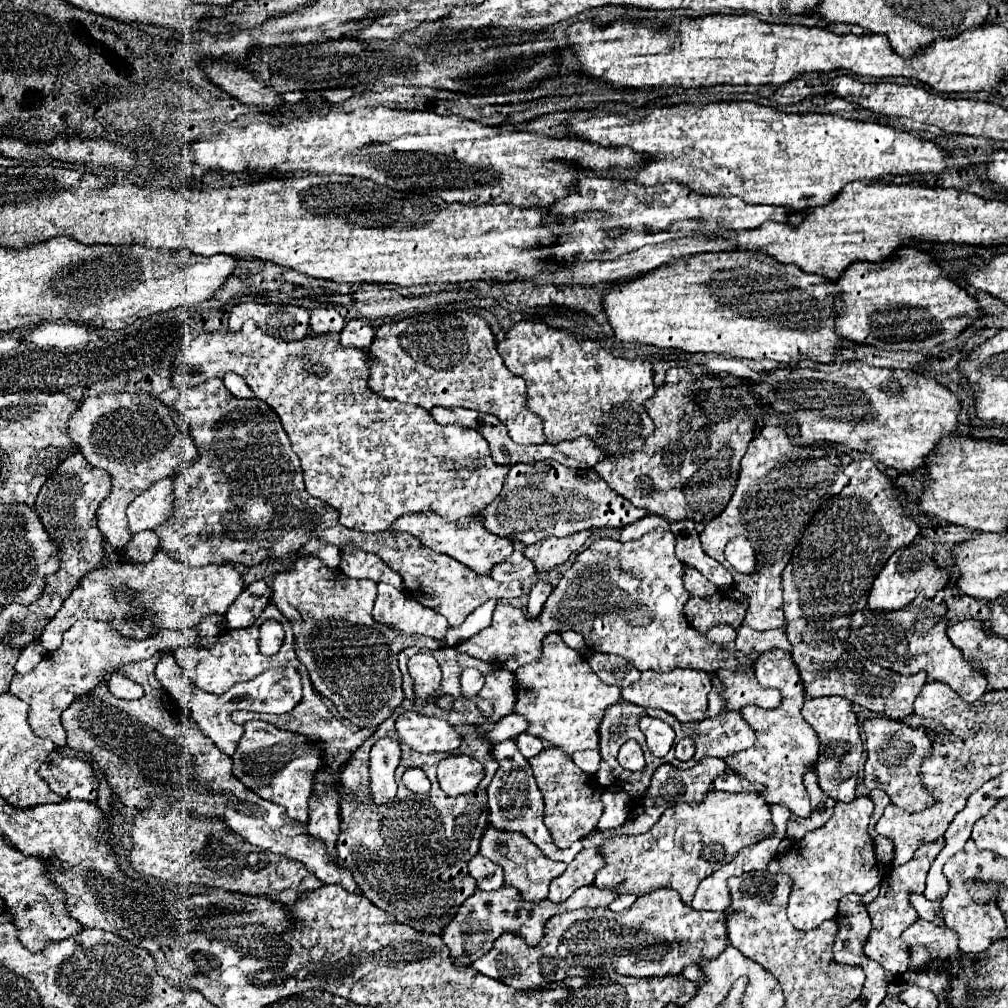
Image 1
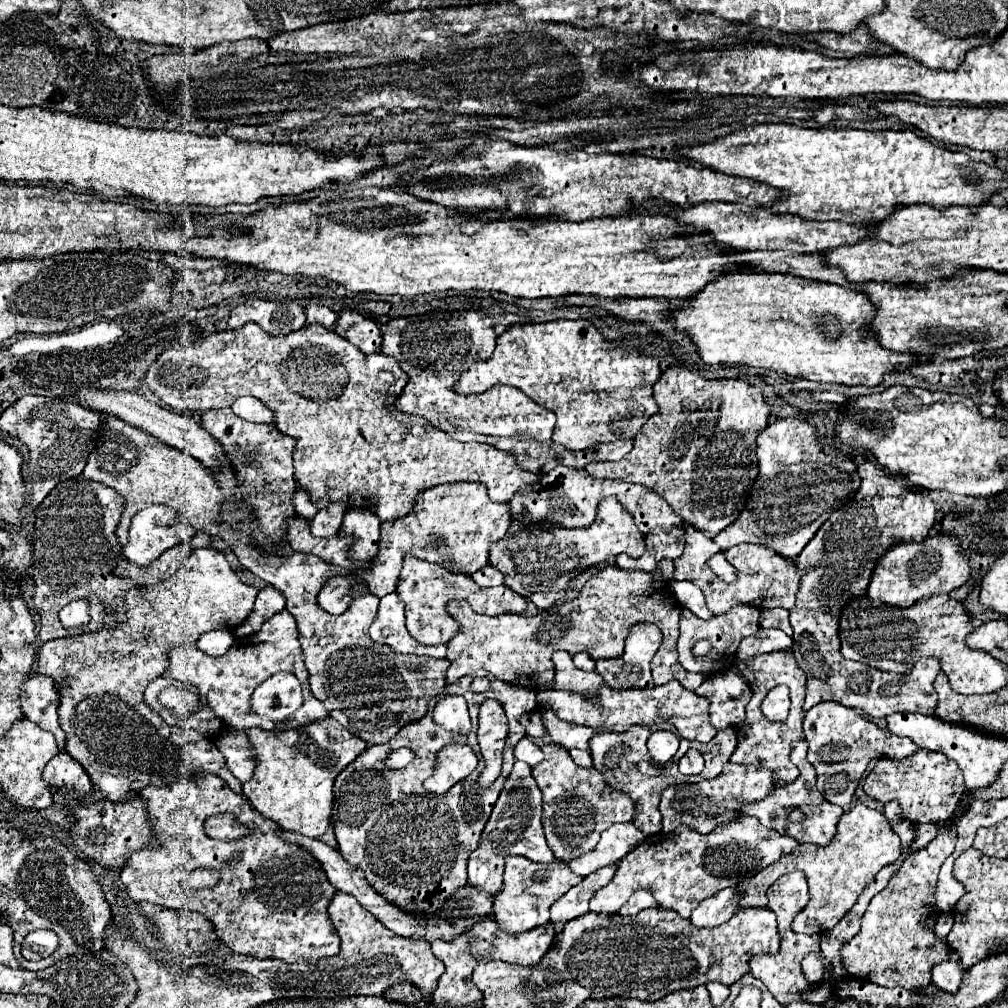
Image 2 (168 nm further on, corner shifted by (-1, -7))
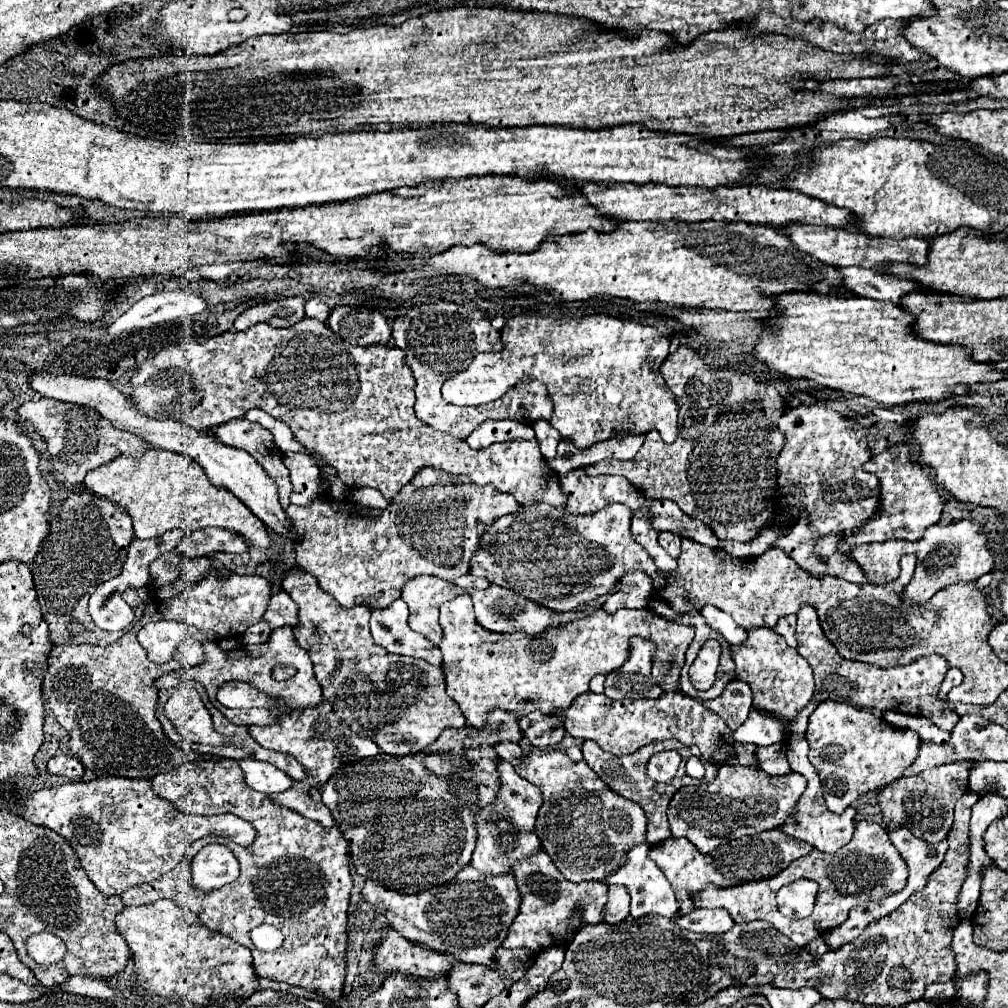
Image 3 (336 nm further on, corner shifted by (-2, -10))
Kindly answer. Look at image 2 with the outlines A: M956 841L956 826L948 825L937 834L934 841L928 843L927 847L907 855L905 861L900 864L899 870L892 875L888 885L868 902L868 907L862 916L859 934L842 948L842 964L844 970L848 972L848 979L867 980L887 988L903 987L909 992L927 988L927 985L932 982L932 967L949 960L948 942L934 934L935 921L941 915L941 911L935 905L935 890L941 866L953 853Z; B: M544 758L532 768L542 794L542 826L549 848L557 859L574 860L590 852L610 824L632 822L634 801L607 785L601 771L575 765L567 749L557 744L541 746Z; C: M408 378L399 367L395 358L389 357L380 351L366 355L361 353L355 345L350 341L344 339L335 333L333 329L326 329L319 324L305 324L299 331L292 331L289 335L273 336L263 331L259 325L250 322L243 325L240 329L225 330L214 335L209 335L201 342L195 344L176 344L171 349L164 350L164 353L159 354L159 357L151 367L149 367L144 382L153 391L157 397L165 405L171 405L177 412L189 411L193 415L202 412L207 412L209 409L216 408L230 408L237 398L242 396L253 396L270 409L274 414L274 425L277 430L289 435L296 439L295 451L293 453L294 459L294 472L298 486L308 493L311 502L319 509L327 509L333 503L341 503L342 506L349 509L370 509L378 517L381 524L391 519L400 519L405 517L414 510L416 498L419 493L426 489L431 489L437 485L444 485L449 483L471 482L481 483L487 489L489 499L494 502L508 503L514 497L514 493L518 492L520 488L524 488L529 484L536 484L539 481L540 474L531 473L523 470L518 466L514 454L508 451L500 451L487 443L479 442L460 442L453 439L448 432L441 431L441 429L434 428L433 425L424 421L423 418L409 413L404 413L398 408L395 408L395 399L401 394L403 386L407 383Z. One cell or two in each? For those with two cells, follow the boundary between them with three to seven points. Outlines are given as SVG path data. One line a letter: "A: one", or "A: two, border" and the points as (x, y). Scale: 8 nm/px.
A: one
B: one
C: one

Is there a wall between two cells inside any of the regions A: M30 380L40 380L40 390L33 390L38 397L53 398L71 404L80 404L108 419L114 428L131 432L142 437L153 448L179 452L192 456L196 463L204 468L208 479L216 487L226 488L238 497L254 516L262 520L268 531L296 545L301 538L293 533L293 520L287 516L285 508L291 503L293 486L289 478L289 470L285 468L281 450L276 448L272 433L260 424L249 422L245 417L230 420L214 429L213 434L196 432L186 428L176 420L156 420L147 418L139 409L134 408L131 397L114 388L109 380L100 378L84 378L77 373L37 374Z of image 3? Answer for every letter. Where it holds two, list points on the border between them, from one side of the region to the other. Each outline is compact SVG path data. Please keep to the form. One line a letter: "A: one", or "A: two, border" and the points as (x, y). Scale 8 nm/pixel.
A: two, border (213, 434), (222, 443), (239, 447), (255, 459), (275, 481), (278, 501), (284, 508)

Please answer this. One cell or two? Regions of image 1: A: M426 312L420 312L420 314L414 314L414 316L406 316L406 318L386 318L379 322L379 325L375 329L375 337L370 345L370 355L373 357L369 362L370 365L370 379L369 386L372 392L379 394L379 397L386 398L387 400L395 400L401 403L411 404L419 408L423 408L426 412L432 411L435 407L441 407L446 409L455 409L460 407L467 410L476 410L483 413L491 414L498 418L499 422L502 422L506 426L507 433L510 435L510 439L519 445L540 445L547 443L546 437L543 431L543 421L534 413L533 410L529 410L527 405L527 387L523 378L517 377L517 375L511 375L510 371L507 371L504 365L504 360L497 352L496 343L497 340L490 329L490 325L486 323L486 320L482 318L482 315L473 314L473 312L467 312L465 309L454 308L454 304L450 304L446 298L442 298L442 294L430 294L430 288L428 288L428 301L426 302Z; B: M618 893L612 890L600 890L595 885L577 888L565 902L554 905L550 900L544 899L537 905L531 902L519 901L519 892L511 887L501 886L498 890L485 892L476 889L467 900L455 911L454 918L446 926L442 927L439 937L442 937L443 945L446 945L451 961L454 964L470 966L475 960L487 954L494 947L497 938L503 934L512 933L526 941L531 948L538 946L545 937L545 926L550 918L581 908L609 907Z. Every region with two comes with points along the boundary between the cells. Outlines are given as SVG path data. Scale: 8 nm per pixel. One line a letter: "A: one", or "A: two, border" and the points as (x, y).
A: one
B: one

